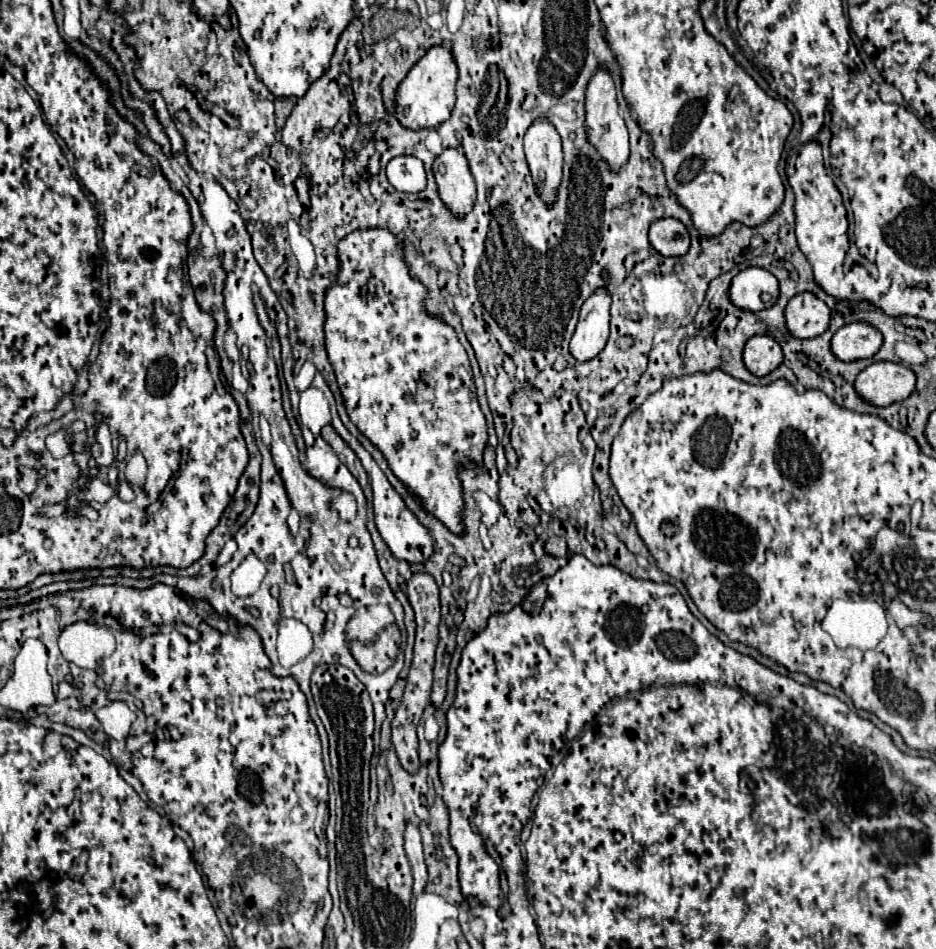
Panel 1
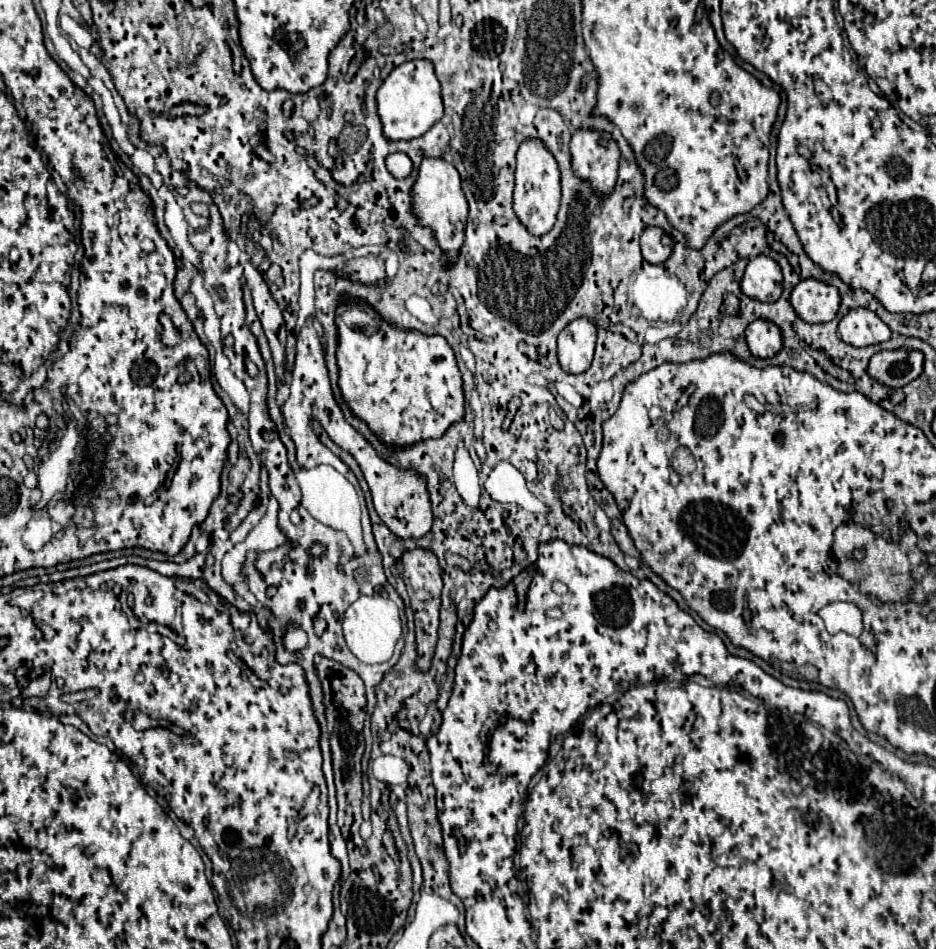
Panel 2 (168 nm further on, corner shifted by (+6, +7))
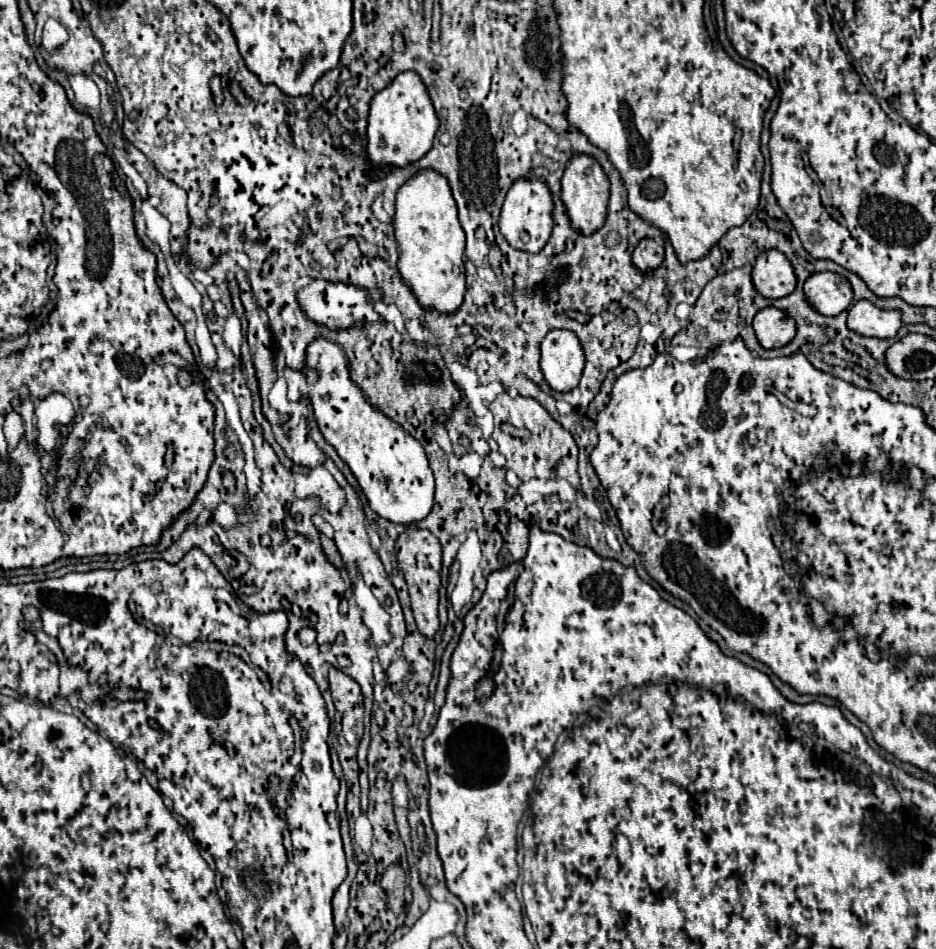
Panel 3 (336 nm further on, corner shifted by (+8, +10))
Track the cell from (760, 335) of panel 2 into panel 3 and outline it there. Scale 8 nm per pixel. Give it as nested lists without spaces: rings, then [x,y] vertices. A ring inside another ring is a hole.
[[[770,306],[756,314],[754,330],[764,348],[782,348],[796,336],[796,322],[784,310]]]

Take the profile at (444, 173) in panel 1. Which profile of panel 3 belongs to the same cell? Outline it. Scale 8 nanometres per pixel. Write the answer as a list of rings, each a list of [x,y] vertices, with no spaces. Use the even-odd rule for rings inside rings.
[[[424,170],[412,180],[408,180],[396,194],[396,214],[394,214],[394,236],[400,250],[398,272],[404,284],[412,290],[414,298],[424,310],[434,310],[440,314],[454,314],[464,302],[464,230],[458,222],[458,208],[452,198],[448,180],[434,170]]]

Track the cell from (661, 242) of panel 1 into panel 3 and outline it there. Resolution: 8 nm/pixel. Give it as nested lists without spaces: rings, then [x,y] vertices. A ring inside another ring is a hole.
[[[644,238],[644,240],[636,246],[636,250],[634,250],[634,254],[632,254],[632,264],[634,264],[636,270],[640,270],[642,274],[656,270],[656,268],[662,264],[662,260],[664,260],[664,248],[658,246],[658,244],[656,244],[654,240],[650,240],[650,238]]]

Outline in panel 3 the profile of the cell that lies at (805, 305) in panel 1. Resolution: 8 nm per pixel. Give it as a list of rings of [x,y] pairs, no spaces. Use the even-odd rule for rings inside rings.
[[[834,272],[812,274],[804,284],[804,292],[810,304],[826,316],[838,316],[854,300],[850,282]]]

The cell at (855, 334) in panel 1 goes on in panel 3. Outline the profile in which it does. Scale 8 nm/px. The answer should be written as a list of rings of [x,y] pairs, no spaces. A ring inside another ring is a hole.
[[[856,300],[848,310],[848,328],[872,338],[894,338],[902,326],[900,310],[882,310],[868,300]]]

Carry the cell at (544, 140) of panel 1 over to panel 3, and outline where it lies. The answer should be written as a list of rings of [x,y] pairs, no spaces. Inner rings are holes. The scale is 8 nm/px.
[[[516,180],[506,194],[498,218],[502,236],[514,250],[524,250],[532,254],[540,252],[552,232],[552,208],[554,208],[552,194],[542,180]]]

